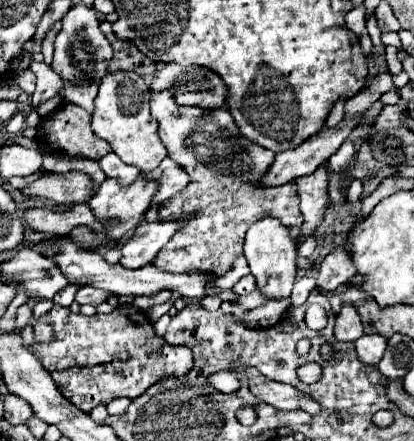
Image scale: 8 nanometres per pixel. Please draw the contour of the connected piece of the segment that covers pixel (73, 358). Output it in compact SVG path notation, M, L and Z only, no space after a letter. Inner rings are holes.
M54 305L52 311L42 315L34 321L34 355L40 361L68 361L68 367L62 371L50 371L56 387L60 393L72 401L84 413L90 413L96 405L108 405L116 397L136 399L142 395L150 385L160 381L164 375L186 375L192 369L192 351L188 347L174 347L154 333L152 323L148 321L146 313L132 307L132 305L118 305L110 315L92 315L86 317L82 313L72 313L68 307Z

